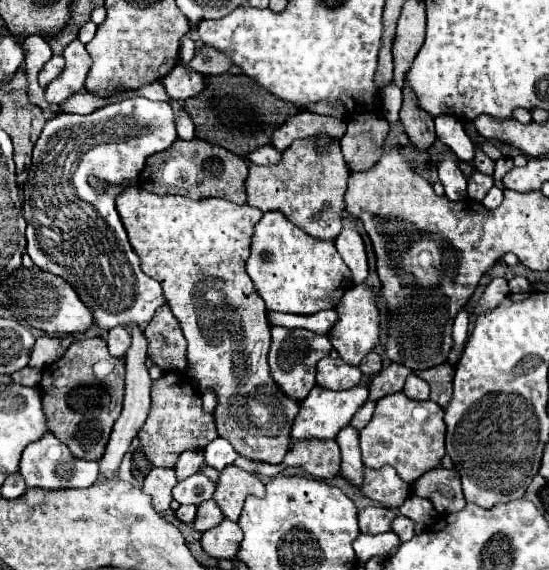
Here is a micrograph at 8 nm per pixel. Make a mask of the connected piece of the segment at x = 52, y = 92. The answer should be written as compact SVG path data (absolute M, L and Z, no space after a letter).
M79 39L73 40L62 53L65 58L65 70L45 88L45 98L53 104L61 104L73 94L81 92L85 86L87 72L91 68L91 58Z

